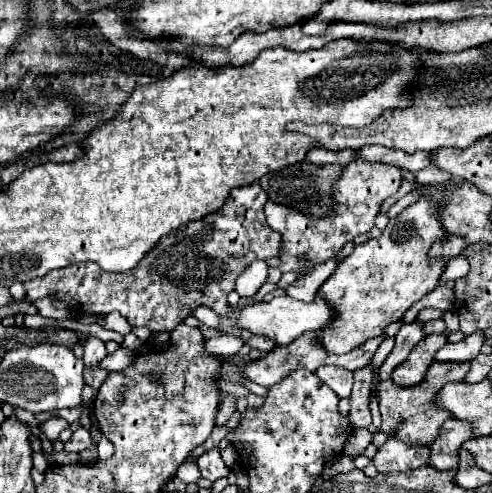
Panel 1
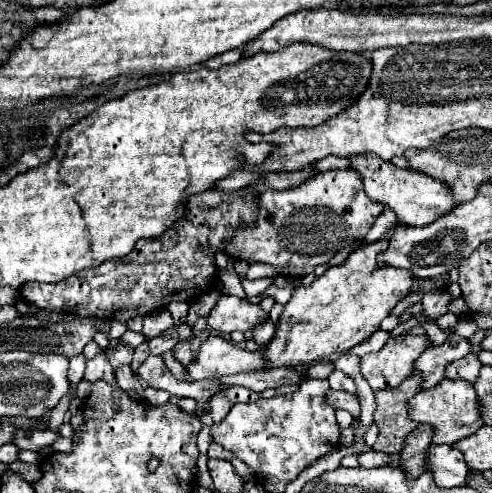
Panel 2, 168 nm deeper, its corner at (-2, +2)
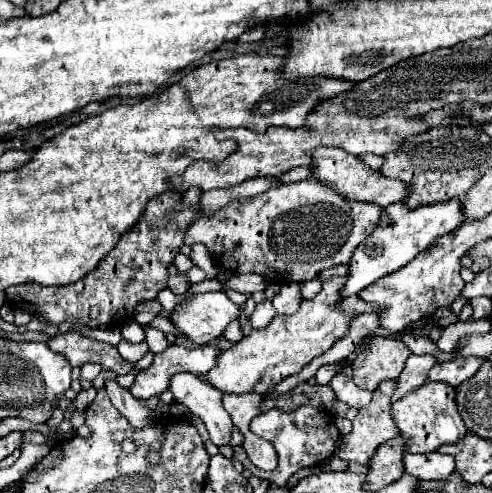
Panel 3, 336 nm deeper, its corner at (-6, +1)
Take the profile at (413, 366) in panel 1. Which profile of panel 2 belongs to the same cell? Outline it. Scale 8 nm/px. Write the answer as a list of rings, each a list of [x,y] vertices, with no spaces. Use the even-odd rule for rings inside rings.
[[[407,334],[389,338],[379,352],[361,358],[361,374],[373,390],[397,388],[413,372],[413,362],[429,346],[431,342],[427,336]]]

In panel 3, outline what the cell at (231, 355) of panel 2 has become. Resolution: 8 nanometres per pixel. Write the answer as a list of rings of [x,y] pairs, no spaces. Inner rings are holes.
[[[171,345],[165,349],[165,353],[155,355],[155,361],[149,369],[137,373],[135,383],[129,391],[137,399],[149,399],[167,391],[171,377],[177,373],[193,373],[197,377],[203,377],[203,373],[215,367],[219,353],[221,349],[217,345],[205,345],[195,349]]]

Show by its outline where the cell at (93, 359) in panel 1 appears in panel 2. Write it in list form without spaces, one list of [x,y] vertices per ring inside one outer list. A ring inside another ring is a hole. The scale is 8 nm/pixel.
[[[97,354],[93,360],[87,362],[87,368],[85,368],[85,380],[87,382],[97,382],[97,380],[103,380],[111,386],[117,384],[117,378],[115,378],[115,372],[111,368],[111,364],[107,364],[107,358],[101,354]]]

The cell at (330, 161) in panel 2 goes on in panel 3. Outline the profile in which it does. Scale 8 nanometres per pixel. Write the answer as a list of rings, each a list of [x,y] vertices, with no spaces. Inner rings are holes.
[[[295,167],[289,173],[281,175],[283,183],[295,183],[295,181],[301,181],[301,179],[307,179],[307,177],[311,177],[311,167]]]

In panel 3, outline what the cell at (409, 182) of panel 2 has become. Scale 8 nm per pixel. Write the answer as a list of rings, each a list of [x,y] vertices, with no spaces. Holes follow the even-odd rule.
[[[315,149],[311,153],[313,157],[313,163],[311,163],[311,169],[315,173],[315,177],[323,183],[333,183],[333,187],[343,195],[343,197],[349,197],[353,201],[369,201],[369,203],[375,203],[379,207],[387,207],[391,203],[397,203],[397,201],[405,201],[407,199],[407,185],[399,179],[389,179],[385,177],[381,171],[375,171],[371,167],[367,167],[357,155],[351,155],[343,149]]]

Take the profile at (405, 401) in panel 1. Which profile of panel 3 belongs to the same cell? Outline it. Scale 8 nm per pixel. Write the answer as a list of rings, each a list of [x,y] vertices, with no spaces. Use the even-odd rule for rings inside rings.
[[[383,381],[379,389],[373,391],[371,405],[359,409],[357,417],[353,419],[353,431],[343,435],[341,441],[337,441],[337,451],[335,455],[345,459],[345,461],[357,461],[357,463],[369,463],[371,457],[375,455],[375,449],[383,445],[385,441],[393,439],[399,435],[399,429],[395,429],[395,421],[391,417],[391,397],[395,391],[395,381]]]

